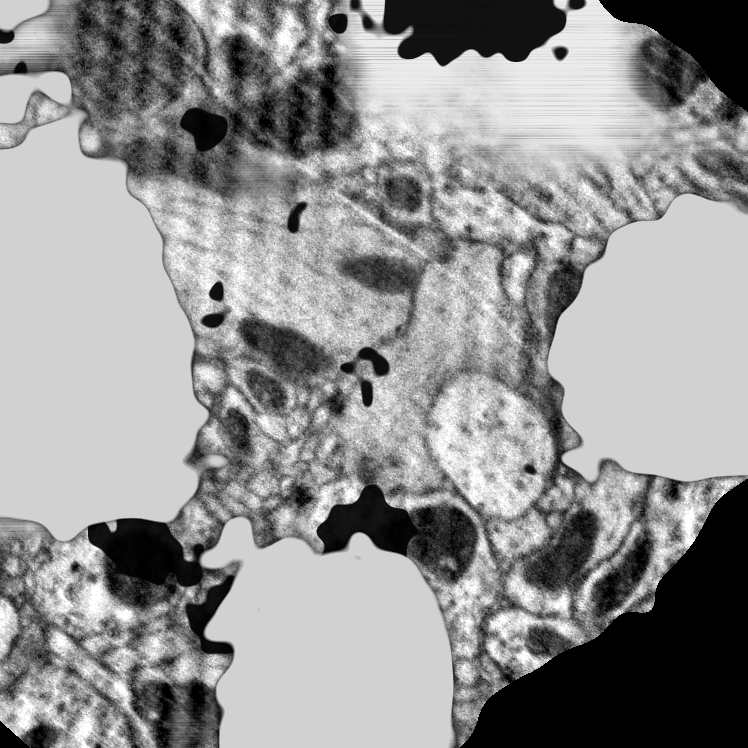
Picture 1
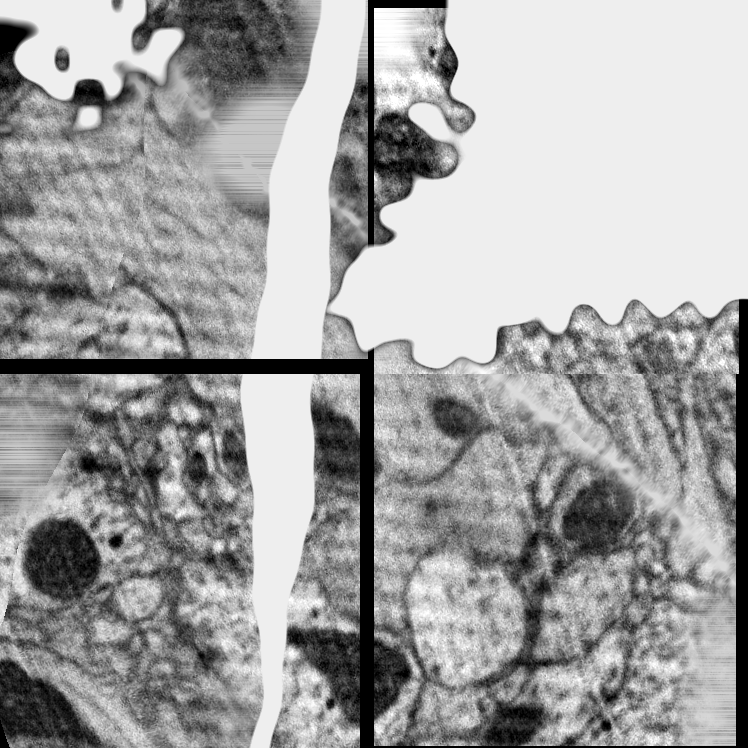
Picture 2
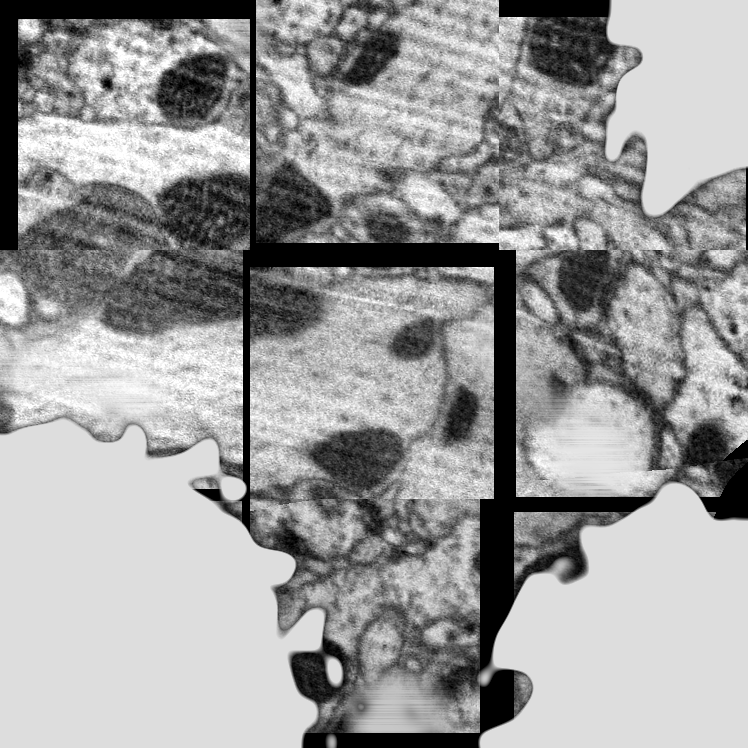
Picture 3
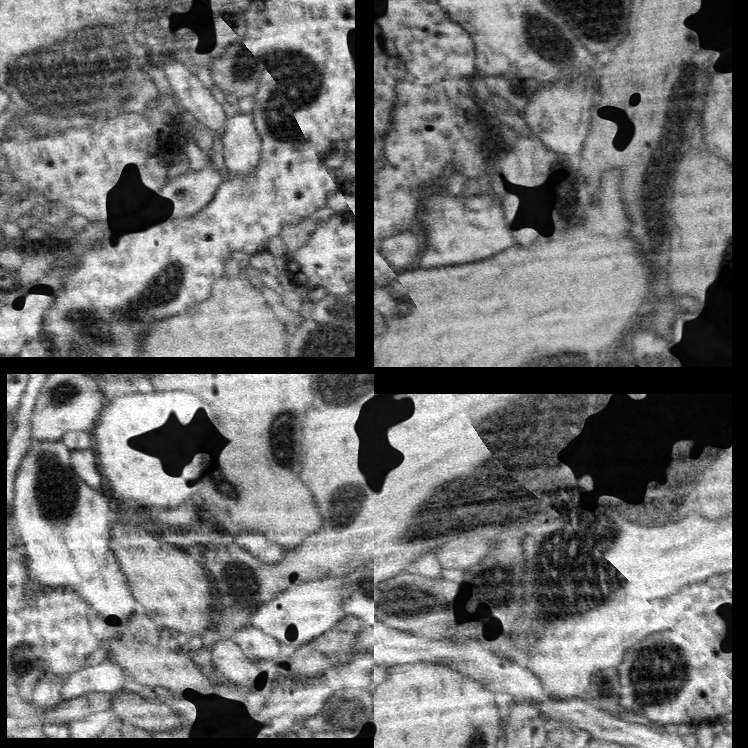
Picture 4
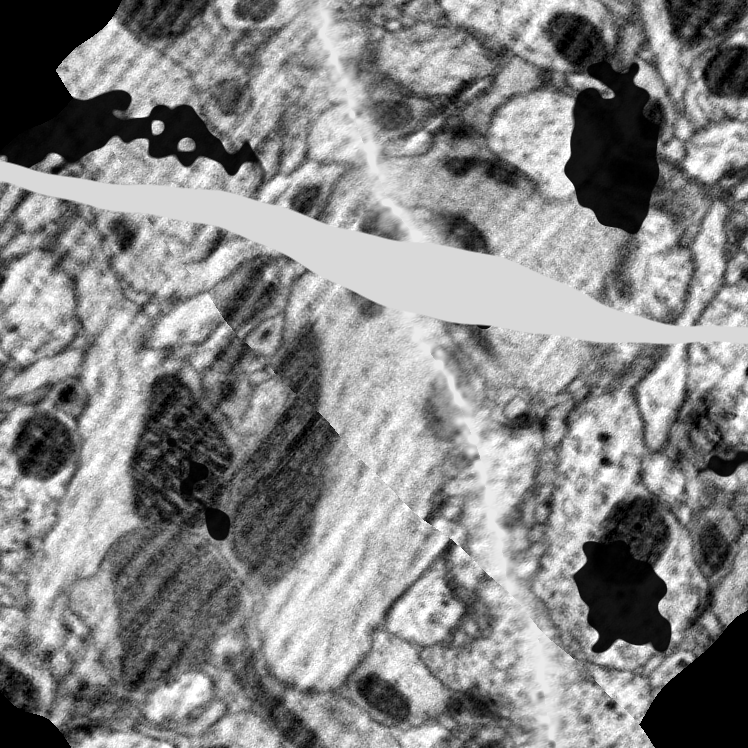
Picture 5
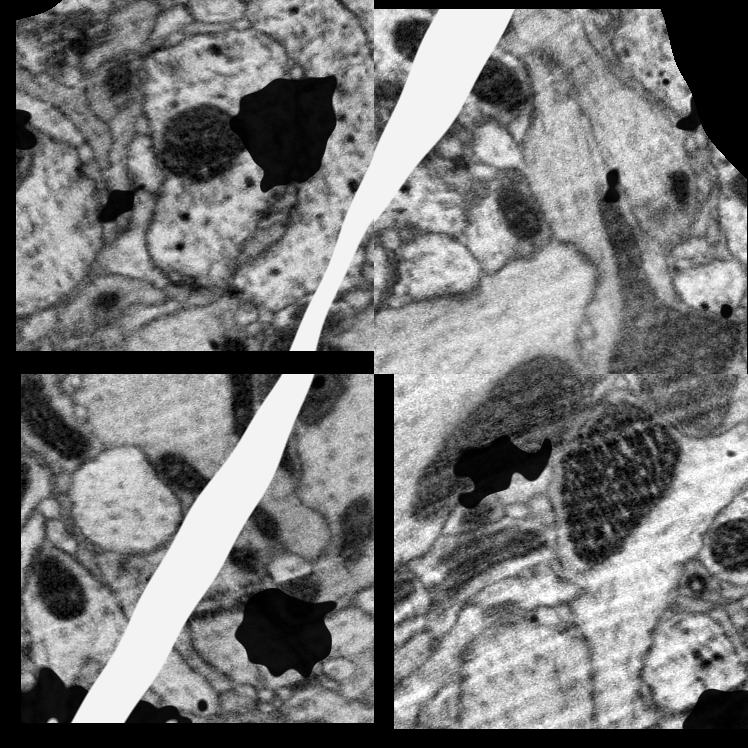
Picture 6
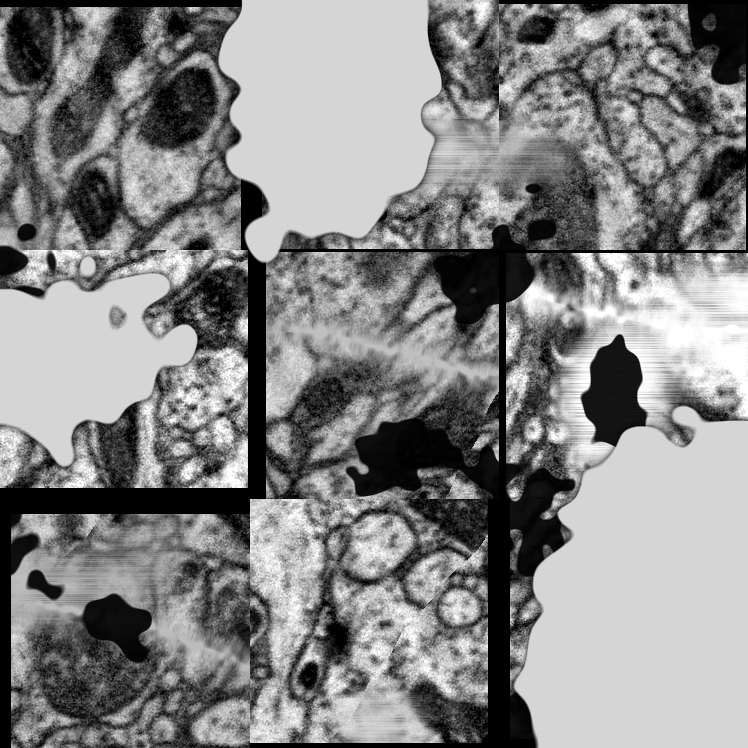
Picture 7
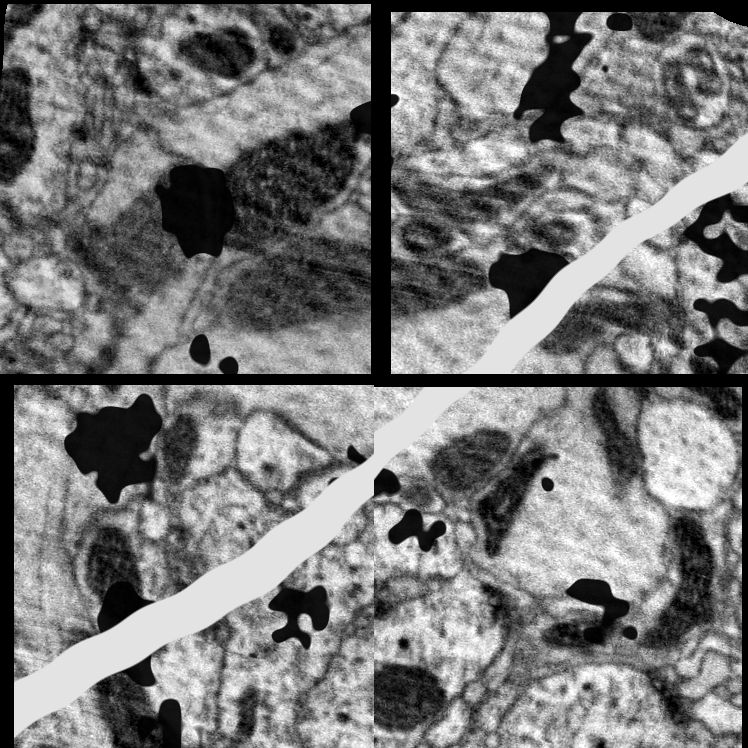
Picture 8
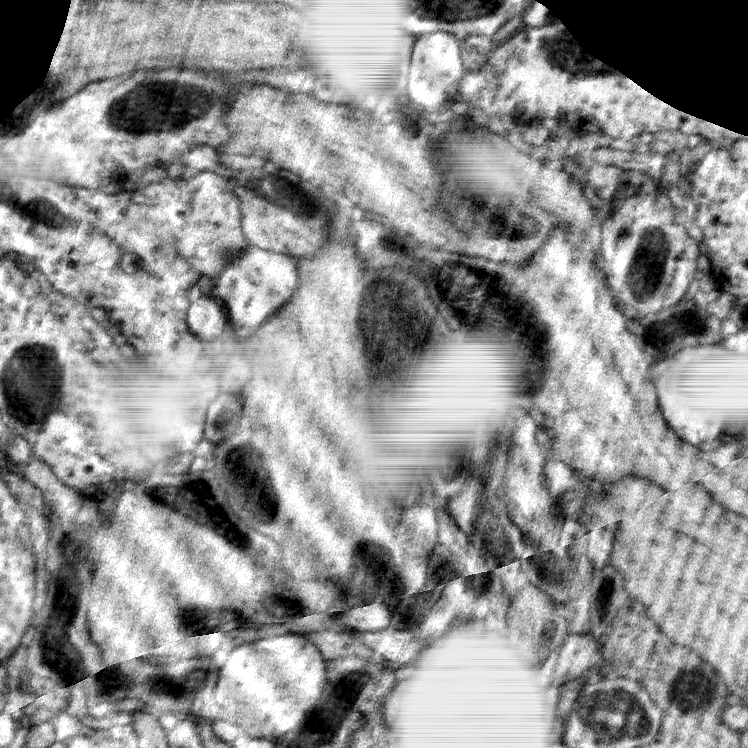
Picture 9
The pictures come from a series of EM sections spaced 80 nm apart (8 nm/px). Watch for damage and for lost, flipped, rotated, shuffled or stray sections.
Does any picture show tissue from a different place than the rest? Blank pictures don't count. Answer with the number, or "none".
7

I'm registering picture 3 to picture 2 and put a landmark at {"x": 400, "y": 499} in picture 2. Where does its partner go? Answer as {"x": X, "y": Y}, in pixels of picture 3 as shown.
{"x": 433, "y": 435}

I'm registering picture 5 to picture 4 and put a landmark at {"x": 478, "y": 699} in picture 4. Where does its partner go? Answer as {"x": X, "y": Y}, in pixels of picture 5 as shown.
{"x": 161, "y": 295}

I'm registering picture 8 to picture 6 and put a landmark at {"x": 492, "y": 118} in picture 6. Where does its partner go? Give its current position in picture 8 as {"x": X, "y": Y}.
{"x": 138, "y": 555}

